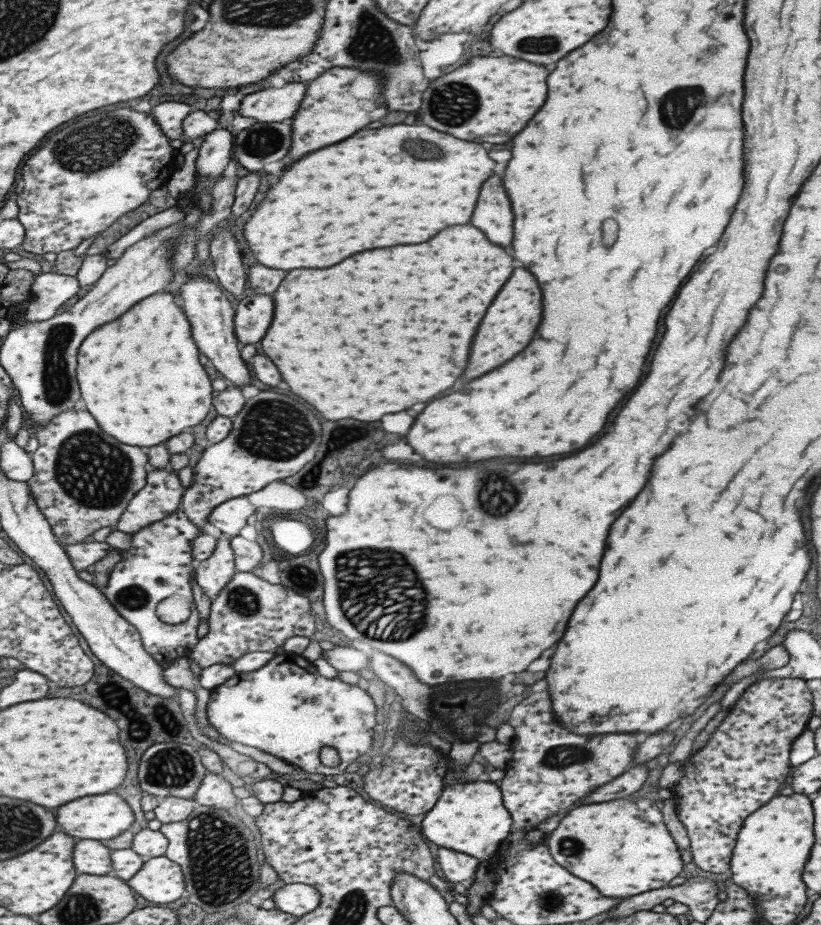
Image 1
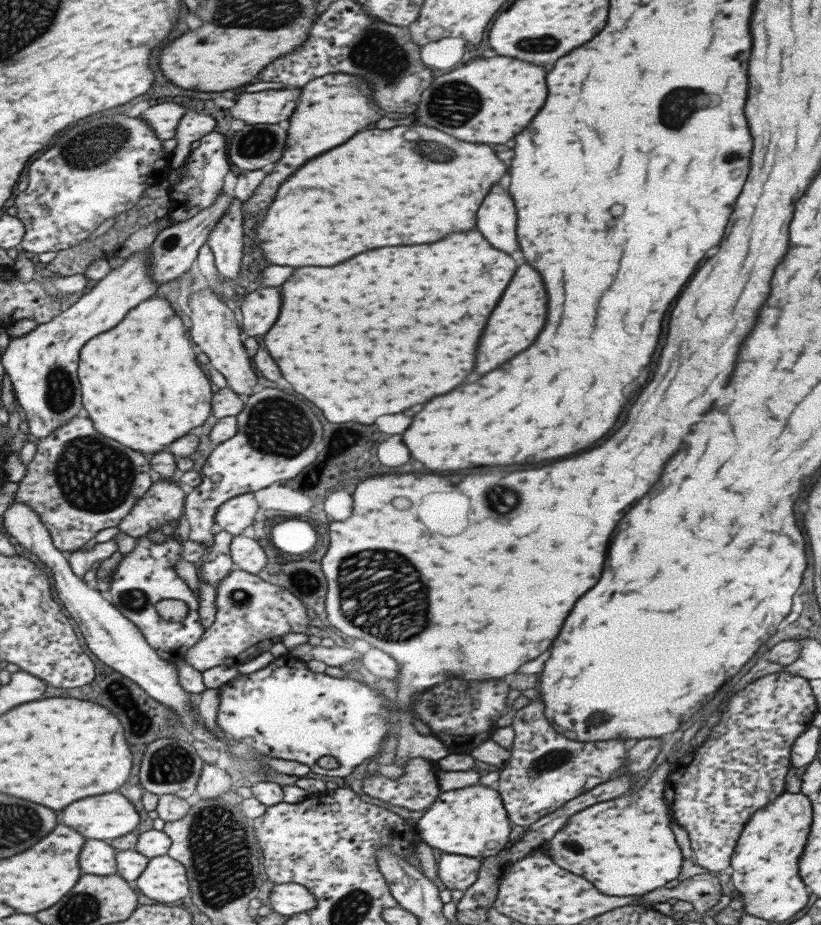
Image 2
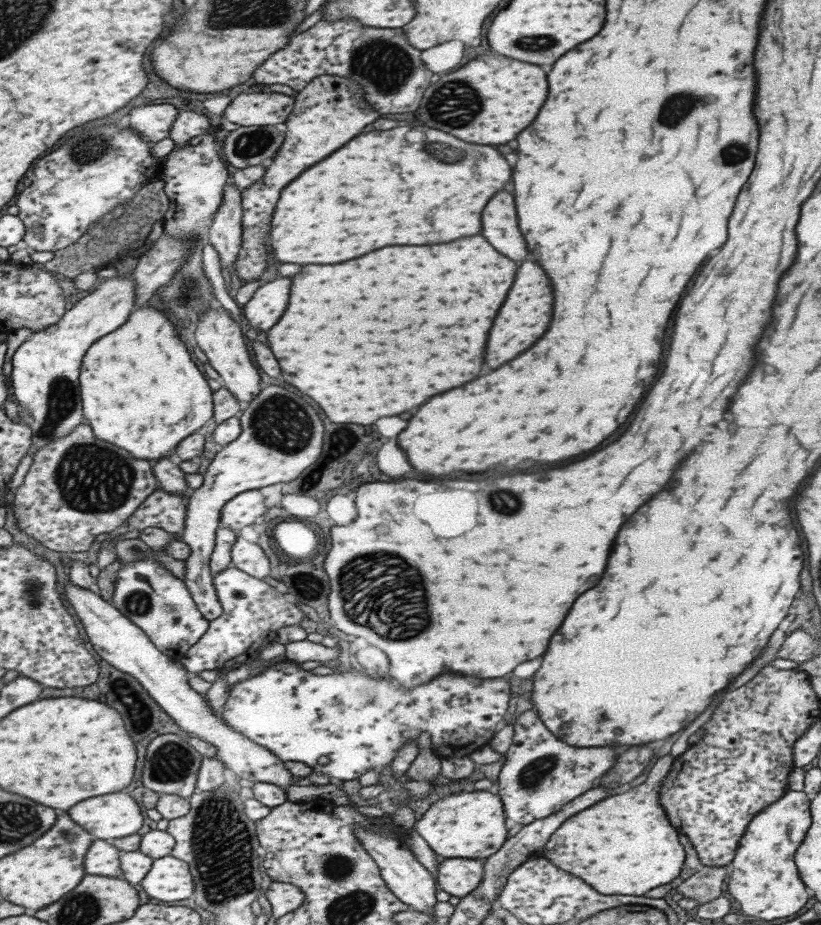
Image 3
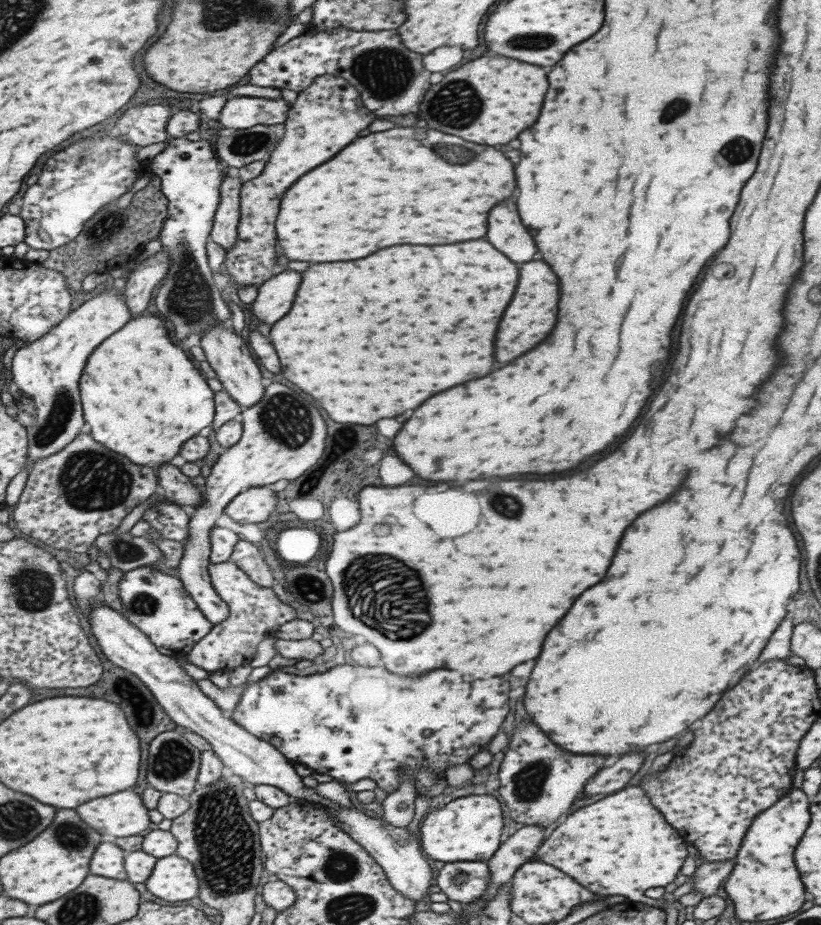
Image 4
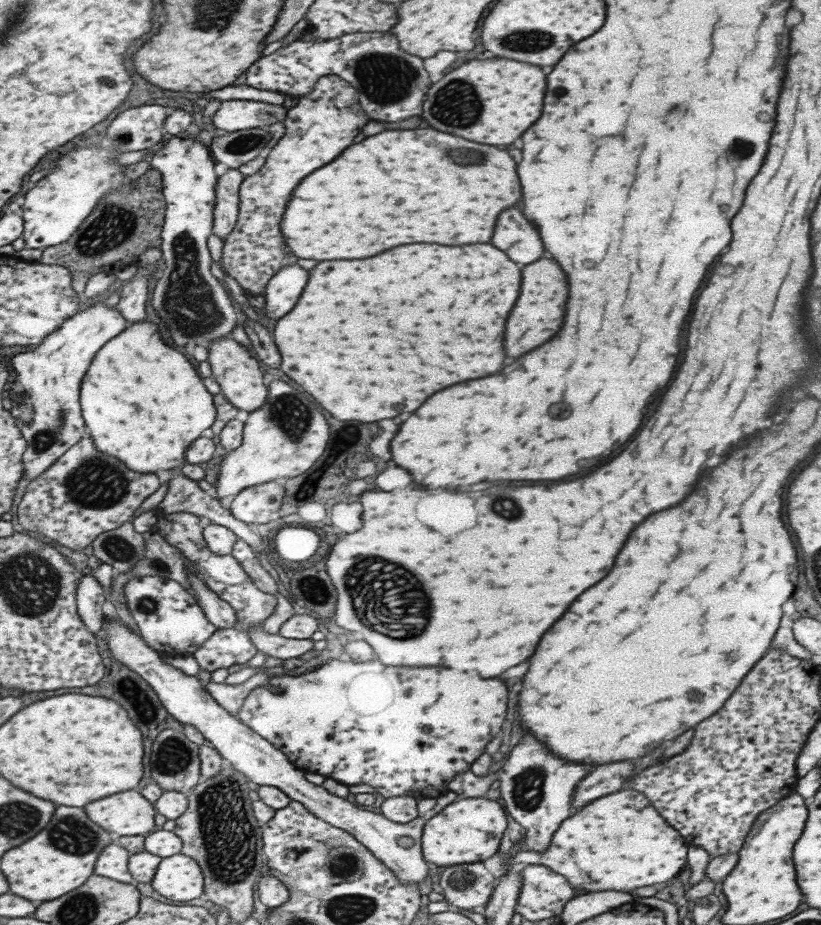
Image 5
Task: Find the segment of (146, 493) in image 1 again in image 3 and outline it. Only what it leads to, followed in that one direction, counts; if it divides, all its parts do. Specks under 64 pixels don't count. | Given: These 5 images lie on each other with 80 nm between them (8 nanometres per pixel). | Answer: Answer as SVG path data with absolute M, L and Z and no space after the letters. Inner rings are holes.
M156 488L124 523L129 531L155 527L178 537L185 521L186 498Z

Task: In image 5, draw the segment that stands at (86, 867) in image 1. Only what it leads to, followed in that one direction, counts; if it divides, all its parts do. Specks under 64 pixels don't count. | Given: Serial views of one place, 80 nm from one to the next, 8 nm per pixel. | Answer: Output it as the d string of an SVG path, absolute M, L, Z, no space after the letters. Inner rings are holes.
M114 842L109 843L97 855L94 862L93 875L104 876L120 883L135 884L127 868L130 852Z

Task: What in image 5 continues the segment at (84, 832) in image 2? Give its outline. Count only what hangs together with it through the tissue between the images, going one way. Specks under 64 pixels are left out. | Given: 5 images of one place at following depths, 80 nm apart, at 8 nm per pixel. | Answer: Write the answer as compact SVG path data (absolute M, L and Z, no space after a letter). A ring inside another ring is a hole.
M129 790L129 792L117 792L113 796L105 796L97 802L91 802L87 806L83 806L83 810L87 812L87 816L98 824L105 832L115 832L117 836L145 836L152 831L155 826L153 824L153 816L156 811L154 806L145 800L139 791Z

